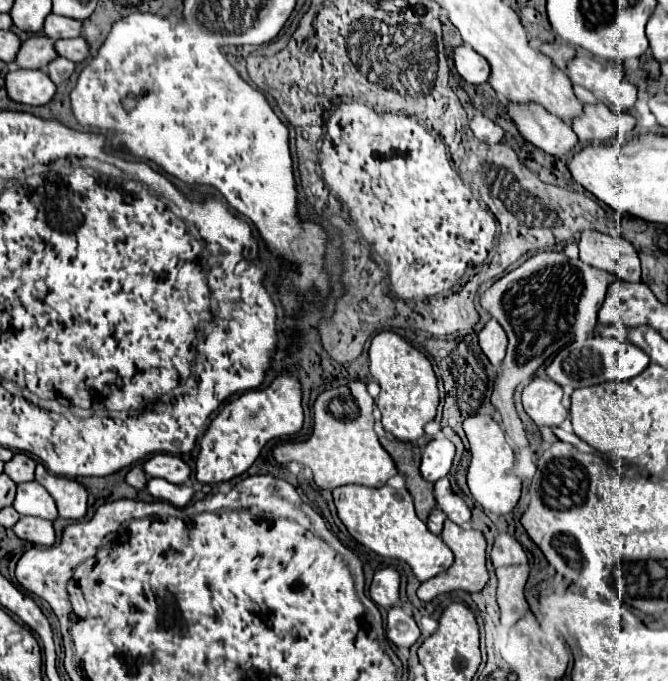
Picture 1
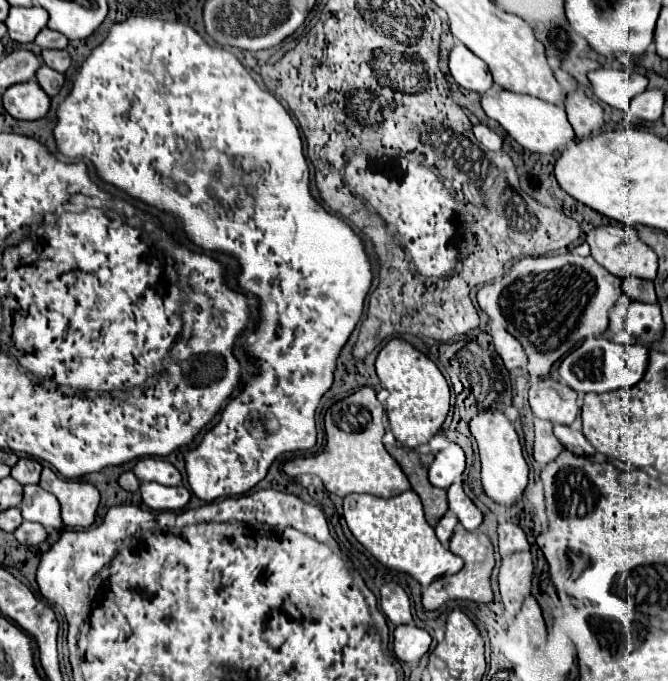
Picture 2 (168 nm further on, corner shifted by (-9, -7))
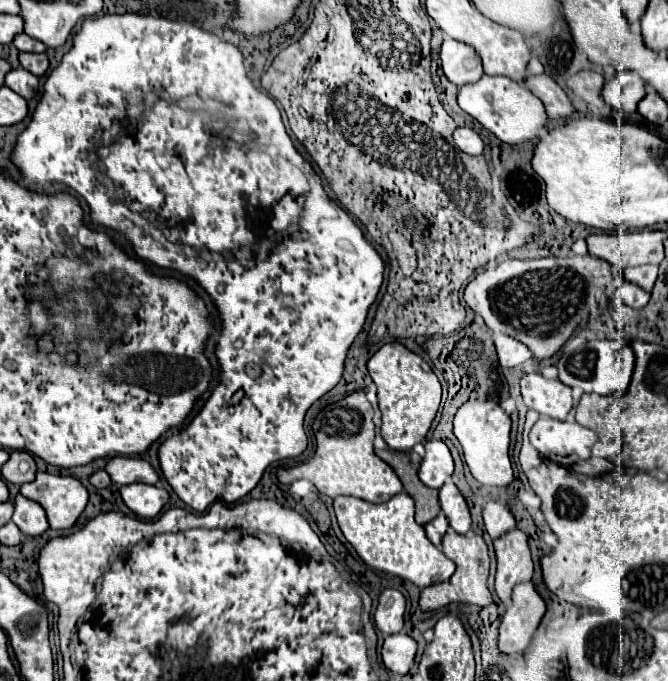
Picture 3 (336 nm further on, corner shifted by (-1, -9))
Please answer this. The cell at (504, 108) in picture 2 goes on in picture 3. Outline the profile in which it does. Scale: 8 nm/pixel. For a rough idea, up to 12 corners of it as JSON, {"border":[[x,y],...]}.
{"border":[[482,75],[458,105],[510,145],[540,137],[540,99],[508,77]]}

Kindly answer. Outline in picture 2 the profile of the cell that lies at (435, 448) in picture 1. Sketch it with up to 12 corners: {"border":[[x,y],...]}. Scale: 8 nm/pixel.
{"border":[[450,443],[430,465],[430,483],[450,487],[464,473],[464,451]]}

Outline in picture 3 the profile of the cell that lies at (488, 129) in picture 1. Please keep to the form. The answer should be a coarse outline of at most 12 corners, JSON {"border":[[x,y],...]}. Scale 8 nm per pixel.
{"border":[[454,129],[456,147],[466,155],[482,155],[484,143],[474,129]]}

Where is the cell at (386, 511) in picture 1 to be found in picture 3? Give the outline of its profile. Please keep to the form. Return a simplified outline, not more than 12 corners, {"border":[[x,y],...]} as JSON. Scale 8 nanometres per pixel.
{"border":[[336,497],[344,537],[366,565],[420,589],[454,563],[414,521],[414,501]]}

